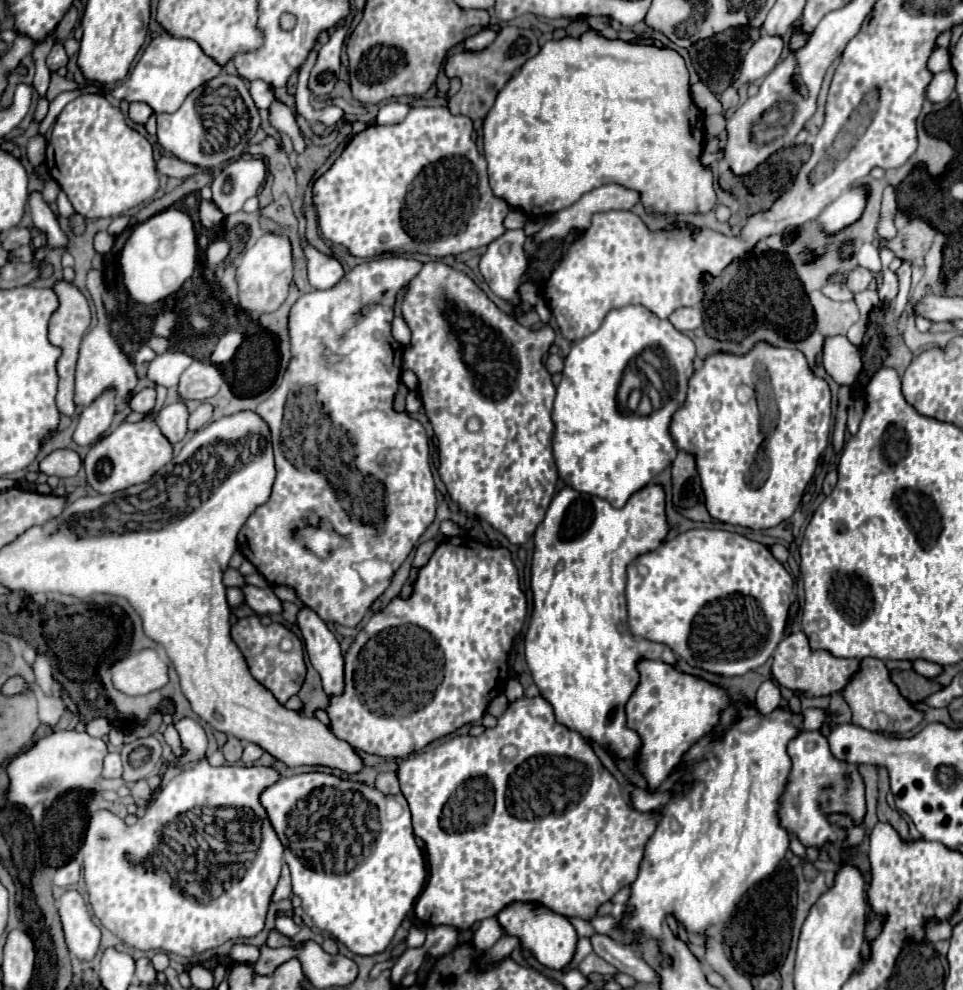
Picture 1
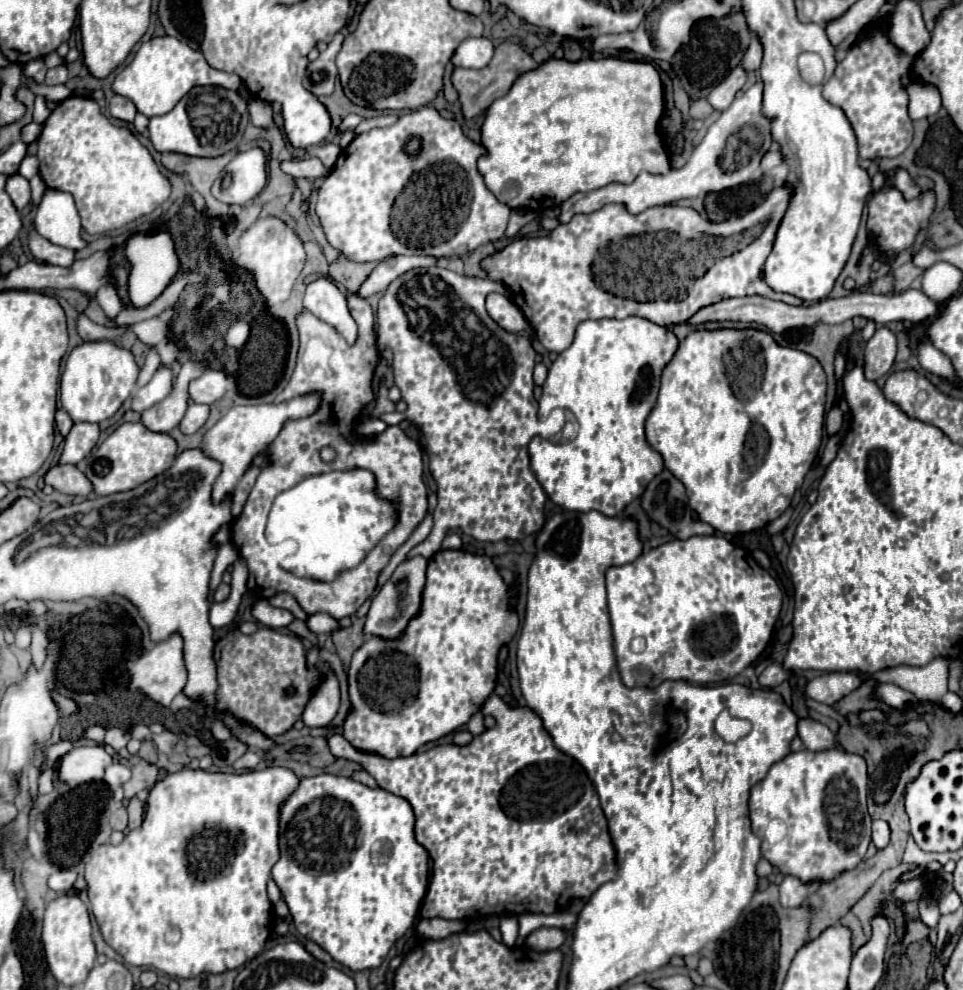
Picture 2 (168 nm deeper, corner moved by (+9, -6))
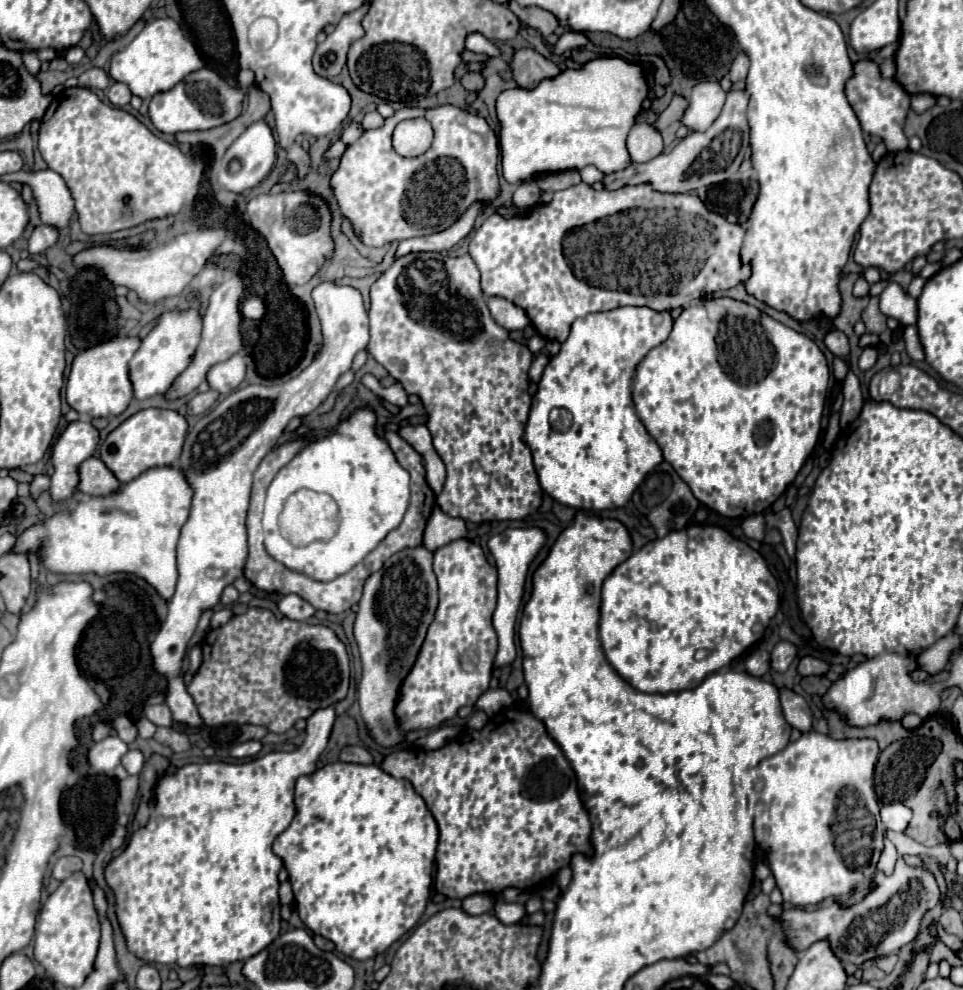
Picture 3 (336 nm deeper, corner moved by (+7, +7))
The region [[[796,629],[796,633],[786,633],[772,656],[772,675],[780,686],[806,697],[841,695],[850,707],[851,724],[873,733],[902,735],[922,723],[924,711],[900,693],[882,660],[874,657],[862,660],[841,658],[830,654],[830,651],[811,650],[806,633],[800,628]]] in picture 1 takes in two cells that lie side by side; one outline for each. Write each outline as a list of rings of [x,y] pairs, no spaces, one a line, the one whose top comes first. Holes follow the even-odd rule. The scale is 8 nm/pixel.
[[[800,628],[796,629],[796,633],[788,631],[784,639],[781,639],[780,644],[776,646],[771,665],[774,679],[780,686],[806,697],[841,695],[851,676],[859,671],[861,660],[836,657],[826,650],[811,650],[806,633]]]
[[[865,657],[861,660],[859,671],[851,676],[841,696],[850,707],[851,724],[866,728],[873,733],[888,734],[888,736],[906,734],[918,727],[925,716],[924,711],[918,709],[915,703],[900,693],[900,689],[890,678],[890,672],[884,662],[874,657]]]

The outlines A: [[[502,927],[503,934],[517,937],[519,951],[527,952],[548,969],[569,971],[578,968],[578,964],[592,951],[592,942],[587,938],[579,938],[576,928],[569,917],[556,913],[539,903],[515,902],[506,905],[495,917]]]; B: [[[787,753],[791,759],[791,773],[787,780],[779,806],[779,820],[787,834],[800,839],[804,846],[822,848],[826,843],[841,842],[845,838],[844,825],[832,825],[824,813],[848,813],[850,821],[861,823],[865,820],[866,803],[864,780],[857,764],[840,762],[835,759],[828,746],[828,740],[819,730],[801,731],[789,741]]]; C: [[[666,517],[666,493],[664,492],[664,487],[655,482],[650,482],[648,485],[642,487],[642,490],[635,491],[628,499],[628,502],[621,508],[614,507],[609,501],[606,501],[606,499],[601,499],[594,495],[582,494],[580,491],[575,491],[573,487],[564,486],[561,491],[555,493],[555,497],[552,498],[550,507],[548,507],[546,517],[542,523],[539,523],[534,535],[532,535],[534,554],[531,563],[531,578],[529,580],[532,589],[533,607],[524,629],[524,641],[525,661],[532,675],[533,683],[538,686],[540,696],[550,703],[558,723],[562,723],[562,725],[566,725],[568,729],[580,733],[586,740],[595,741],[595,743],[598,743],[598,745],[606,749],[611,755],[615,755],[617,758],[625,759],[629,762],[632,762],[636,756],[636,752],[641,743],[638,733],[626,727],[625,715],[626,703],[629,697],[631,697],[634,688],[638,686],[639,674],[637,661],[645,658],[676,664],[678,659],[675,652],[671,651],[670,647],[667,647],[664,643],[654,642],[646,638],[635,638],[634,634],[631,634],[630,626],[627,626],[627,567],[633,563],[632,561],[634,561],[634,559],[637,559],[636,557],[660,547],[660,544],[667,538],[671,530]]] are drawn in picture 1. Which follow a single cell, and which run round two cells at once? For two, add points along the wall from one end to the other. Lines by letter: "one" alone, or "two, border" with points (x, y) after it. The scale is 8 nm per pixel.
A: two, border (579, 938), (573, 958), (564, 970)
B: one
C: one

